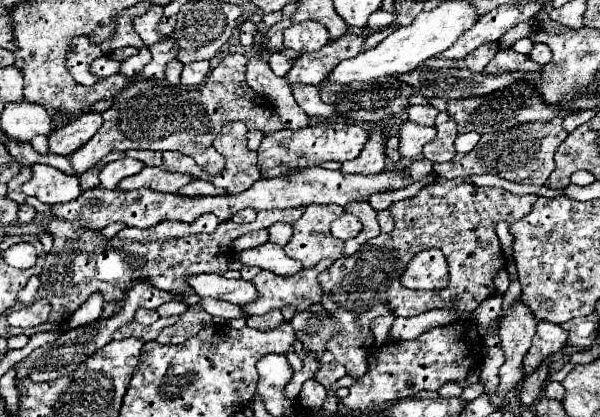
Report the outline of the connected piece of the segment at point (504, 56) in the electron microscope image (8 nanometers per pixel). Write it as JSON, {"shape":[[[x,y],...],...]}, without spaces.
{"shape":[[[512,48],[499,50],[495,57],[485,67],[486,74],[497,74],[504,71],[536,72],[542,66],[530,60],[528,56],[515,52]]]}

